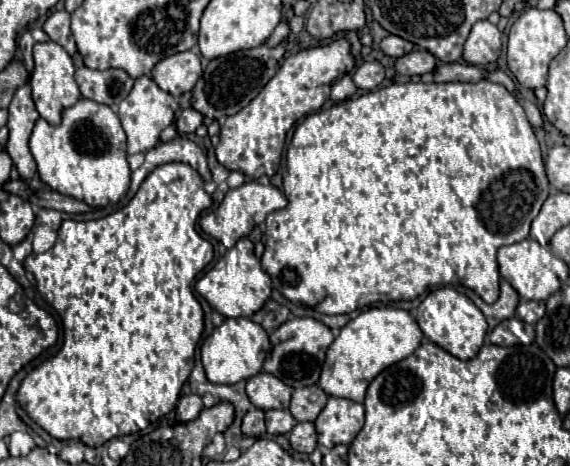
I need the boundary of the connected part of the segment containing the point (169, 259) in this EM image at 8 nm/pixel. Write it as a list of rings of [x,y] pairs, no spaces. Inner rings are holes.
[[[161,164],[143,180],[137,194],[131,198],[131,202],[125,208],[121,208],[109,216],[97,218],[97,220],[65,220],[61,224],[61,228],[57,230],[57,240],[51,250],[43,252],[43,254],[31,254],[25,258],[25,268],[35,276],[39,294],[59,312],[59,316],[63,320],[63,346],[53,358],[45,360],[41,366],[33,368],[23,378],[23,382],[17,390],[17,400],[19,400],[19,406],[29,414],[29,418],[33,422],[37,422],[53,438],[81,440],[87,446],[101,446],[111,438],[133,434],[133,432],[139,432],[141,428],[147,428],[151,422],[159,420],[161,416],[169,414],[175,408],[175,404],[179,400],[179,392],[181,392],[183,384],[187,382],[189,372],[193,370],[195,346],[203,332],[203,310],[201,310],[201,304],[193,296],[193,282],[195,282],[197,274],[211,262],[213,246],[197,234],[195,222],[197,222],[201,210],[207,210],[209,206],[211,206],[211,196],[203,190],[201,176],[197,172],[193,172],[193,168],[189,168],[189,164]]]

